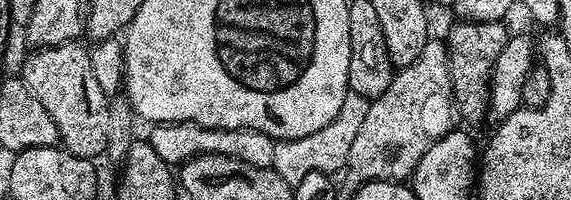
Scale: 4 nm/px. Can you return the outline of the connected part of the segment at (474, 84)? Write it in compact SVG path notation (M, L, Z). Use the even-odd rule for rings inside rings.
M459 21L455 24L447 38L453 95L460 120L466 126L477 125L488 116L489 83L495 59L508 41L509 30L504 22L499 21Z

